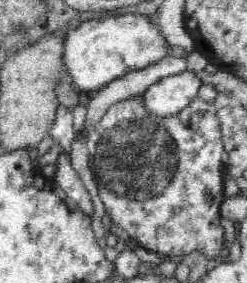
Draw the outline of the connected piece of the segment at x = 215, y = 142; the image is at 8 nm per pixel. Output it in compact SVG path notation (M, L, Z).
M200 97L193 98L182 111L174 115L166 115L164 129L176 143L178 149L178 167L172 183L162 191L160 197L144 199L144 201L128 201L124 197L116 197L110 191L98 189L100 198L104 203L105 211L112 218L115 225L122 227L135 241L138 247L158 252L164 256L185 256L194 251L205 254L207 259L220 259L229 261L229 246L223 240L224 230L220 224L221 205L224 203L224 175L222 164L222 151L225 150L222 141L221 116L213 103L205 102Z

